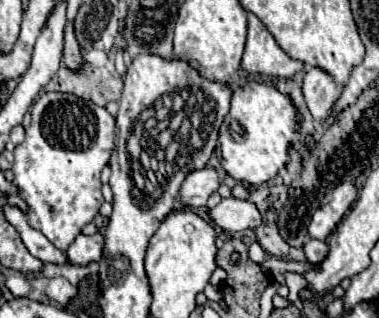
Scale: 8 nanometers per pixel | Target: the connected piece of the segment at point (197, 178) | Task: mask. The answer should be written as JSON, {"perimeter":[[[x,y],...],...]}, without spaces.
{"perimeter":[[[204,167],[204,169],[192,171],[184,179],[182,189],[180,189],[180,201],[182,201],[182,205],[186,205],[190,209],[206,207],[208,197],[218,191],[220,183],[222,183],[220,175],[212,167]]]}

